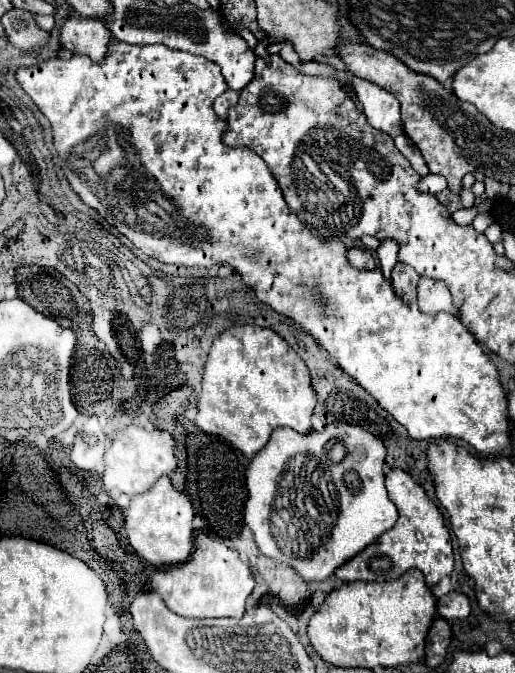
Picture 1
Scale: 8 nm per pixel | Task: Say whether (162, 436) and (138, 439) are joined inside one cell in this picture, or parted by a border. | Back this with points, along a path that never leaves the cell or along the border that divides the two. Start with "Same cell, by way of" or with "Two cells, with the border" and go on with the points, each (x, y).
Same cell, by way of (151, 442)

